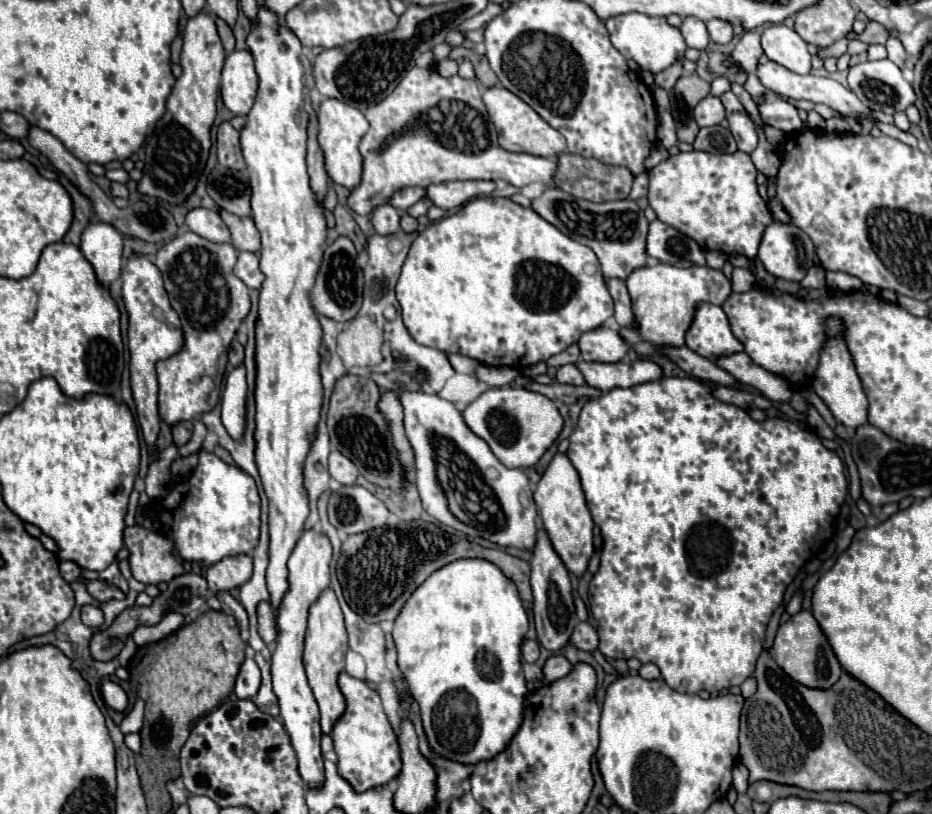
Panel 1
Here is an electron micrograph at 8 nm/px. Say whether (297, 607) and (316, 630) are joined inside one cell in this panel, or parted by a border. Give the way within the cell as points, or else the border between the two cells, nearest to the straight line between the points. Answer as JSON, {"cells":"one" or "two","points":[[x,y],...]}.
{"cells":"two","points":[[320,710],[313,691],[309,686],[302,657],[309,610],[317,601],[317,598],[330,587]]}

